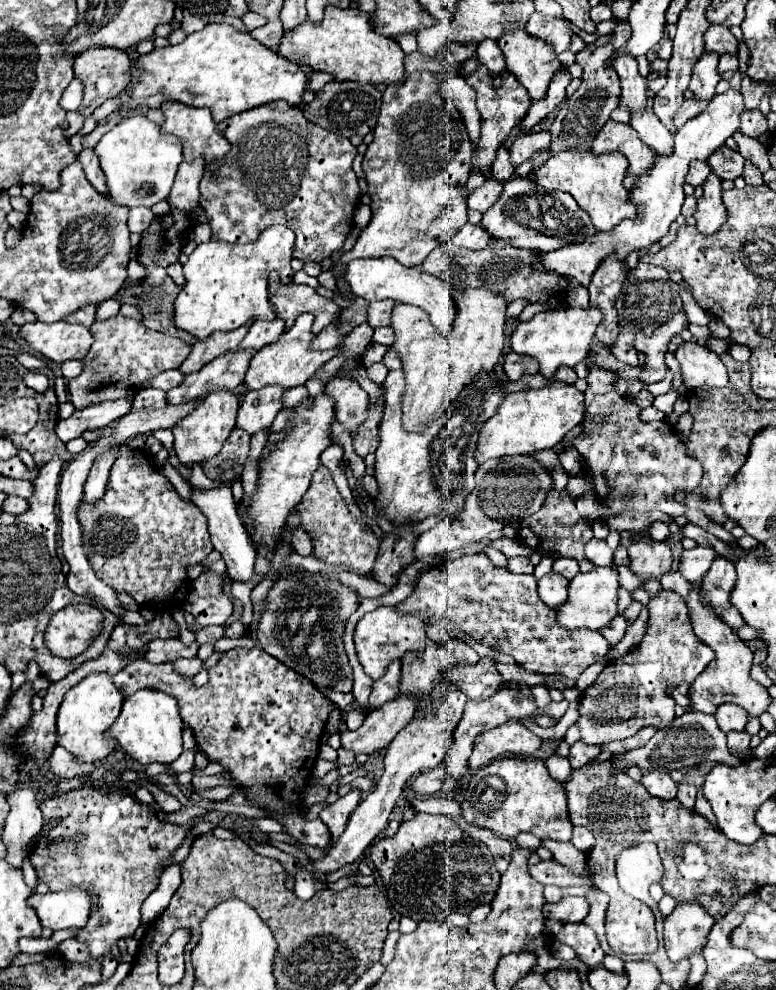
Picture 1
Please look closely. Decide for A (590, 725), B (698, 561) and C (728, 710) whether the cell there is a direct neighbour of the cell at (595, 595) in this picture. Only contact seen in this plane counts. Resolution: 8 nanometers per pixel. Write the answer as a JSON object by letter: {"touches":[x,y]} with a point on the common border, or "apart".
{"A":"apart","B":"apart","C":"apart"}

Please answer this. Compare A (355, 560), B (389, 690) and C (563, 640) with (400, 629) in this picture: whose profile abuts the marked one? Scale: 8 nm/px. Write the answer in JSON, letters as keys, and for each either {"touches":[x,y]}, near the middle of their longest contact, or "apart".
{"A":"apart","B":{"touches":[387,669]},"C":{"touches":[419,618]}}

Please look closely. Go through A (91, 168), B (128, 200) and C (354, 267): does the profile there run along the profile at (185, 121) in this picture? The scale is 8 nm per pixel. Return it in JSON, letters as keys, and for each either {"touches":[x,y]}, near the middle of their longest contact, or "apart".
{"A":"apart","B":{"touches":[177,138]},"C":"apart"}

